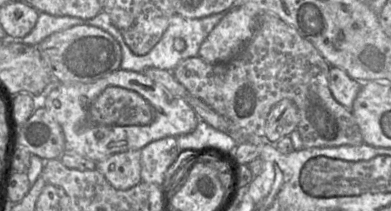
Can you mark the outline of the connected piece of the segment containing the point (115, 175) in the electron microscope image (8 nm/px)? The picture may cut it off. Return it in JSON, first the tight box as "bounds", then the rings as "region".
{"bounds":[96,151,141,190],"region":[[[140,151],[115,153],[96,164],[96,169],[116,190],[128,190],[141,180]]]}

